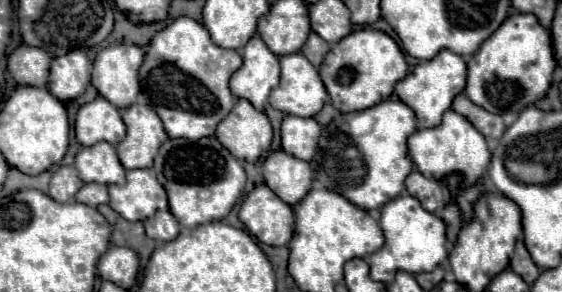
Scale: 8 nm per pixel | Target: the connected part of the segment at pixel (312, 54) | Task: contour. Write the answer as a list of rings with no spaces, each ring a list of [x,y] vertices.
[[[310,33],[308,41],[306,41],[304,47],[302,47],[302,55],[304,55],[314,67],[320,67],[320,63],[322,63],[322,59],[324,59],[324,55],[328,53],[328,49],[330,49],[330,45],[328,45],[326,41],[322,41],[322,37],[318,37],[316,33]]]

